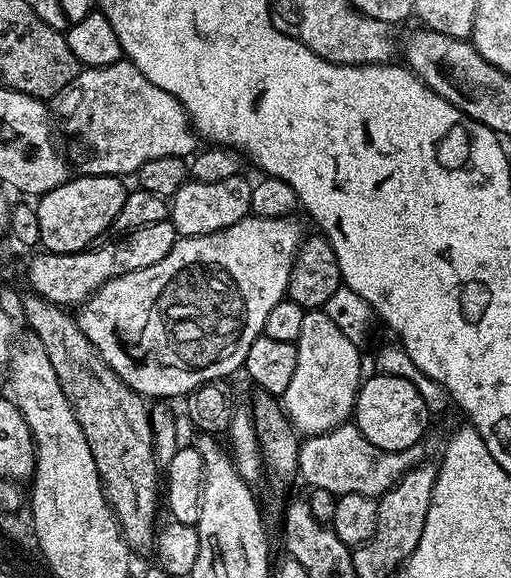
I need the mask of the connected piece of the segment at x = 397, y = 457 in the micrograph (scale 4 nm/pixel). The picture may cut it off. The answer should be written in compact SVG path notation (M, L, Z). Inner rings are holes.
M347 421L341 423L336 429L325 431L319 435L307 435L301 440L298 448L298 475L306 478L310 482L311 488L328 489L328 493L332 493L335 497L348 493L360 493L364 497L378 499L384 492L398 484L406 472L423 462L422 450L421 446L416 446L403 451L385 451L372 445L372 441L368 441L368 437L364 437L364 433L360 433L358 426Z

